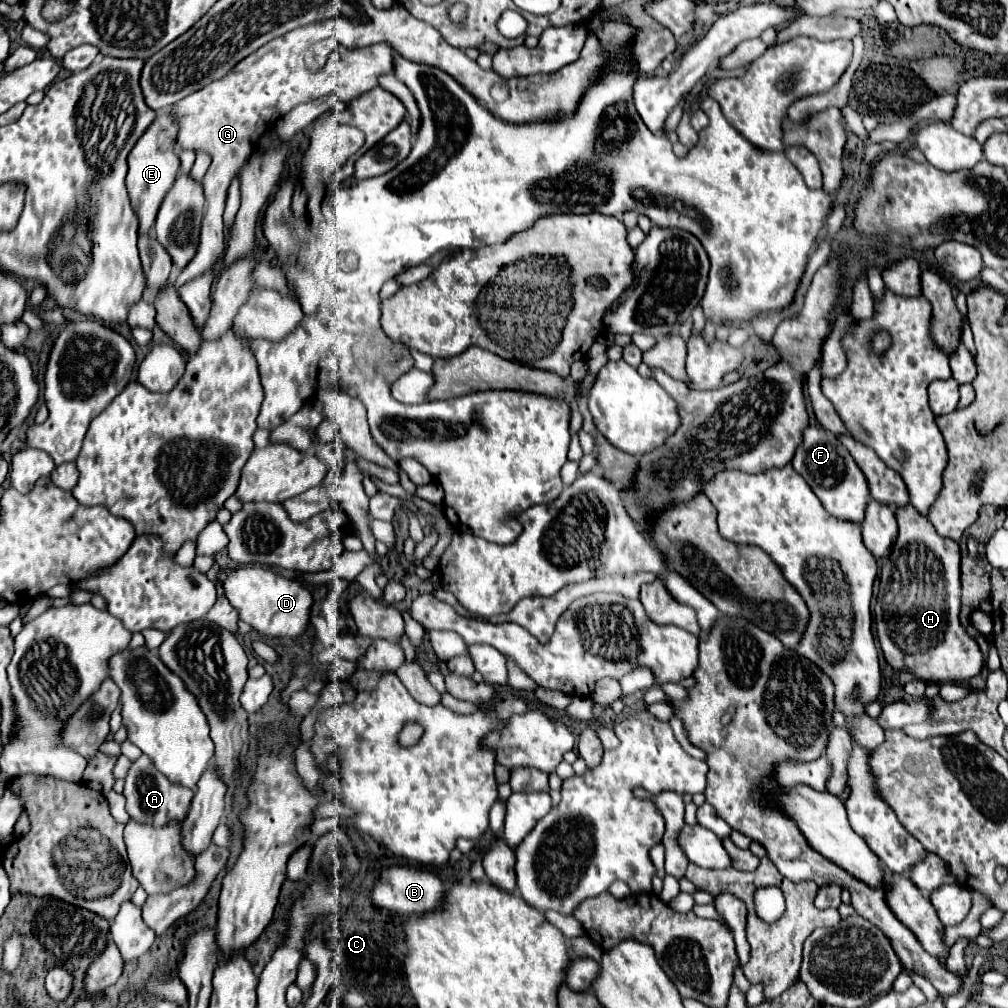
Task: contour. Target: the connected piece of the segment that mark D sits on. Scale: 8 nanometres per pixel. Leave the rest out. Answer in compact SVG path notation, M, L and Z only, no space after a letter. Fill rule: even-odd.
M221 567L217 579L225 589L229 603L239 611L241 621L249 623L255 631L269 637L297 637L305 631L309 623L311 593L293 579L281 577L271 569L261 567Z

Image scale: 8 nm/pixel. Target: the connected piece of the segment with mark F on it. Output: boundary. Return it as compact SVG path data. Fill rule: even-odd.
M809 425L803 433L803 443L799 445L795 457L793 457L793 469L809 483L813 493L819 497L827 513L833 517L839 517L843 521L861 523L865 515L865 505L869 501L869 487L867 479L853 461L853 457L847 453L847 449L837 441L837 437L829 431L823 431L821 427Z

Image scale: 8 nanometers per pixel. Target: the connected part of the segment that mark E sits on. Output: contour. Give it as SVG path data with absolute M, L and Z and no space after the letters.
M159 111L157 119L149 125L149 129L141 135L141 139L135 143L135 147L129 153L127 191L129 191L131 205L139 217L139 233L151 231L157 211L159 211L159 205L161 205L163 197L167 195L167 191L175 183L177 169L179 169L179 157L173 153L175 137L177 137L175 119L171 117L169 111Z

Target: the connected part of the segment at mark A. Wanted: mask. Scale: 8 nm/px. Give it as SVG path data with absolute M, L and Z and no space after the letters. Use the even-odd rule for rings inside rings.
M141 755L129 769L123 795L127 797L127 813L133 821L139 821L143 825L167 825L171 821L183 821L187 817L193 791L179 785L171 785L169 779L153 767L151 759Z

